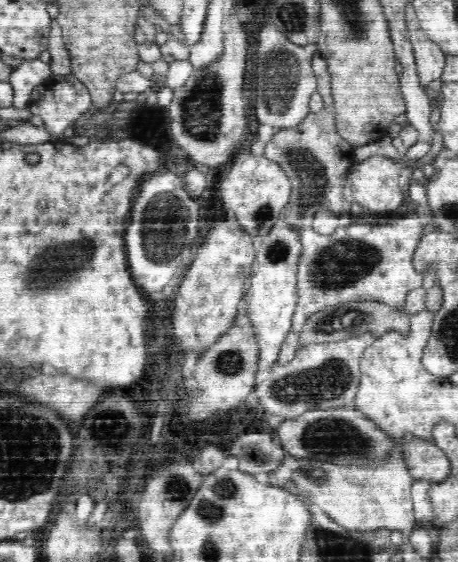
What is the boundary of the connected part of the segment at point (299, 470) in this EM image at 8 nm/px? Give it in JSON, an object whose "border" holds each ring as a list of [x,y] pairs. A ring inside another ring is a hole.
{"border":[[[393,449],[385,465],[327,466],[317,459],[286,454],[280,460],[279,467],[269,474],[269,483],[302,492],[311,500],[313,511],[329,516],[345,528],[354,528],[355,531],[387,528],[401,531],[403,539],[407,539],[420,524],[415,520],[412,496],[414,479],[408,473],[403,458],[398,449]]]}

